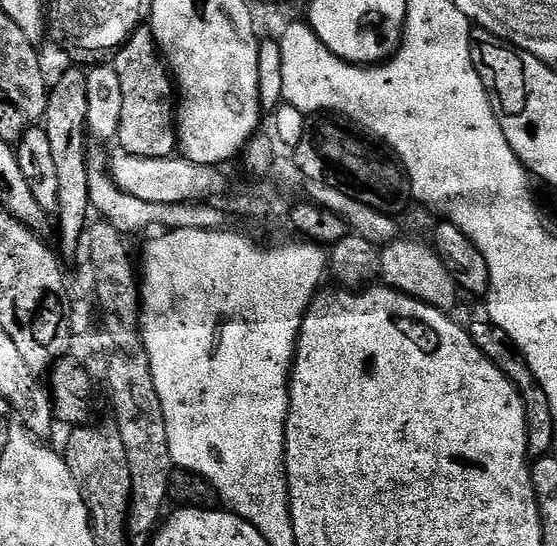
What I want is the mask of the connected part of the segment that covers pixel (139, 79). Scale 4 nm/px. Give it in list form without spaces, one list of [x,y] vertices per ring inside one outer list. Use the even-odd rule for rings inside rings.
[[[149,25],[139,26],[129,42],[117,51],[116,57],[118,59],[113,59],[112,65],[116,76],[120,76],[120,89],[124,95],[117,145],[122,145],[119,147],[132,156],[171,157],[178,150],[176,86]]]

